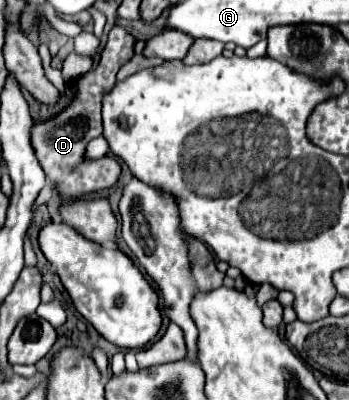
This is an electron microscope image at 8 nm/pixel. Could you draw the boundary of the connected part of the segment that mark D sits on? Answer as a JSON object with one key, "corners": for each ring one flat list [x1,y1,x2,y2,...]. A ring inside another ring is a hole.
{"corners":[[115,25,109,33,107,45,101,53,101,61,97,63,97,67,71,83,73,97,69,105,61,109,55,117,33,123,31,143,33,143,35,155,47,179,55,183,55,193,63,199,79,199,83,195,109,189,119,181,121,163,113,155,107,155,101,159,87,159,85,149,91,139,101,135,103,91,109,91,115,85,115,75,119,67,125,65,135,55,135,43,137,43,137,37,133,37,125,27]]}

